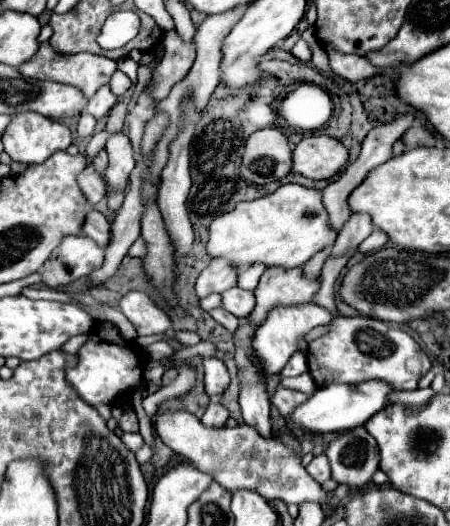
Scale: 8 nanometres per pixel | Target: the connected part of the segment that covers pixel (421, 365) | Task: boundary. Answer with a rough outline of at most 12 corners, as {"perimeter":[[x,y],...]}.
{"perimeter":[[337,317],[308,344],[317,387],[417,389],[431,367],[409,333]]}

